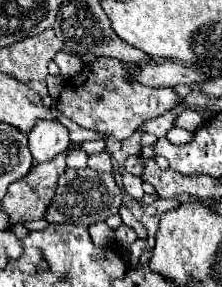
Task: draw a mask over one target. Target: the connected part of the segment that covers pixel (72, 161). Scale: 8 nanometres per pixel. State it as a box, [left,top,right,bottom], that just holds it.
[67,150,87,168]

